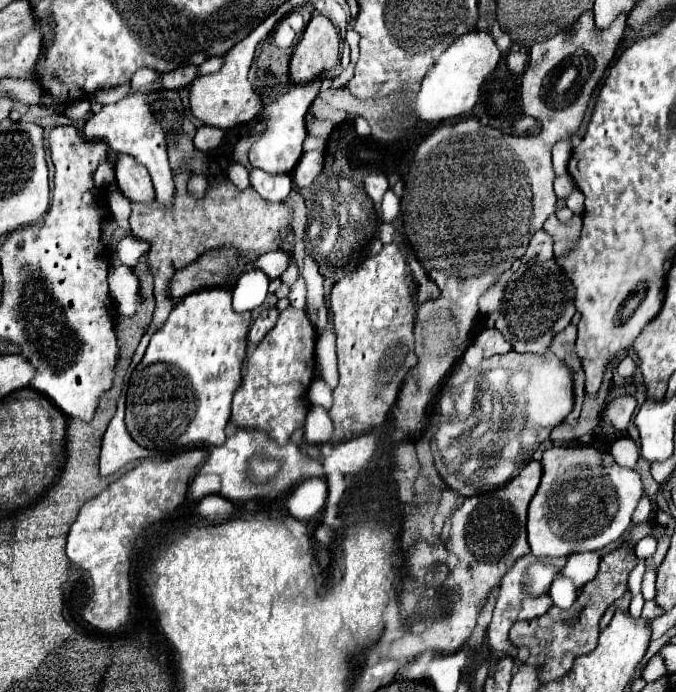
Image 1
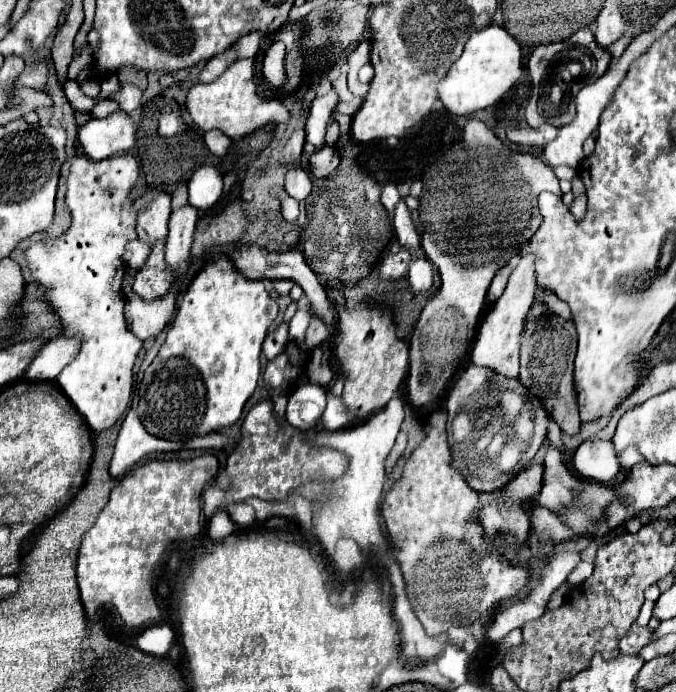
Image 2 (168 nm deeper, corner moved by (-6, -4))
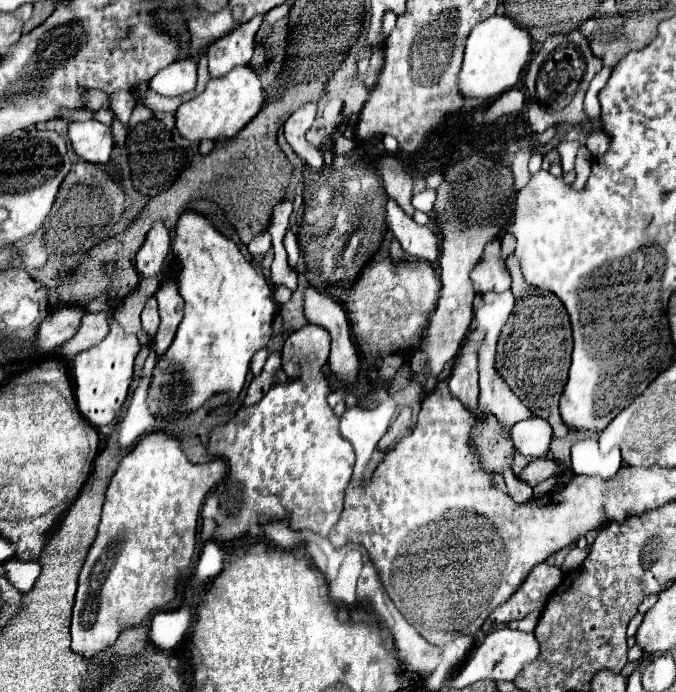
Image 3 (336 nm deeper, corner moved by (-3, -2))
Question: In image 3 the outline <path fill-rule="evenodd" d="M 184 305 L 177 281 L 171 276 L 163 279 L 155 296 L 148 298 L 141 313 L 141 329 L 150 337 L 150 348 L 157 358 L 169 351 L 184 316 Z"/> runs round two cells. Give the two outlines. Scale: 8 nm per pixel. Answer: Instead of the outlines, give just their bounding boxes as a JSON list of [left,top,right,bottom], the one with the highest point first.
[[150,276,185,358],[141,296,160,341]]

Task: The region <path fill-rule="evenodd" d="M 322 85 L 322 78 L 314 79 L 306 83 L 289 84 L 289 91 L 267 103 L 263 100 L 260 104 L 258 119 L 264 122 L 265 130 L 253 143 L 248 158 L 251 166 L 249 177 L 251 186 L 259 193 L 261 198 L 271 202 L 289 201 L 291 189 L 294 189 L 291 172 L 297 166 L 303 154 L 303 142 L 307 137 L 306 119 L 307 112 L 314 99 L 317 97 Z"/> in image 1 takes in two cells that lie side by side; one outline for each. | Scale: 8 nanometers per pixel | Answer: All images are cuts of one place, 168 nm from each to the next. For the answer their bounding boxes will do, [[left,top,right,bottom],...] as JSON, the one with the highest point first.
[[248,78,322,174],[249,168,295,202]]

